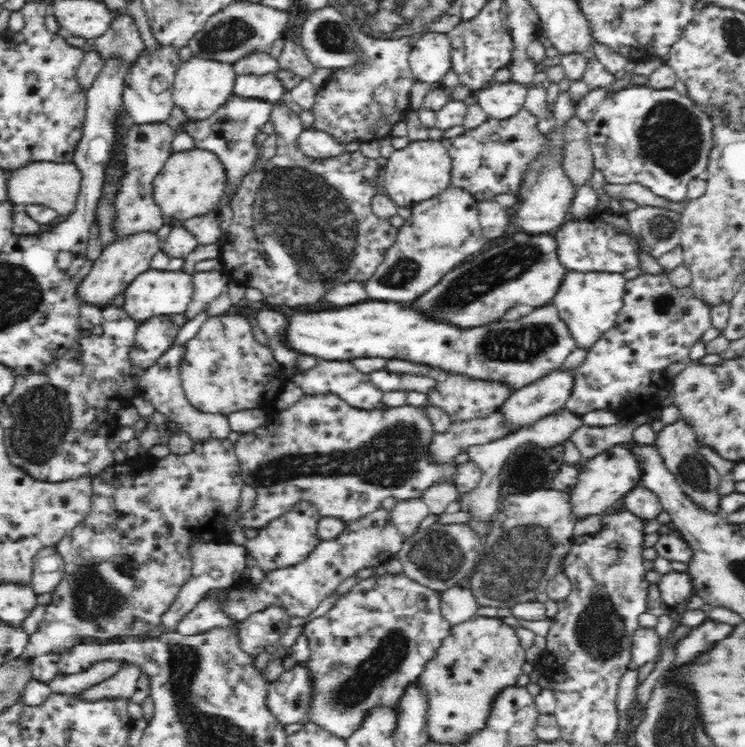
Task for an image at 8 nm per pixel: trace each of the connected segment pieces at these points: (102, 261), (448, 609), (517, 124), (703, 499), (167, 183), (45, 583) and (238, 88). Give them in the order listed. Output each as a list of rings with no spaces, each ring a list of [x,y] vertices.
[[[143,229],[119,236],[116,242],[105,246],[100,256],[90,265],[88,278],[80,284],[80,298],[87,304],[104,304],[114,296],[124,293],[130,282],[144,270],[151,267],[151,260],[159,252],[161,245],[158,233],[153,229]]]
[[[450,586],[439,592],[443,618],[452,625],[465,622],[475,616],[479,604],[474,593],[466,586]]]
[[[522,107],[518,112],[508,118],[487,117],[478,126],[468,128],[464,134],[454,138],[442,138],[444,147],[448,148],[452,157],[453,167],[451,172],[451,186],[467,188],[477,200],[492,199],[497,194],[512,194],[519,196],[527,174],[533,169],[533,162],[542,155],[550,155],[555,152],[558,155],[558,163],[562,166],[562,160],[566,154],[565,142],[554,145],[554,134],[543,134],[534,128],[534,116],[526,108]]]
[[[680,414],[676,422],[664,425],[655,434],[656,438],[652,447],[660,455],[664,466],[672,472],[684,494],[694,500],[696,505],[700,505],[708,509],[708,511],[712,511],[712,513],[719,513],[718,499],[721,498],[721,495],[717,492],[717,487],[721,476],[718,474],[718,470],[711,466],[710,462],[700,454],[702,444],[700,444],[698,435],[689,420]]]
[[[200,149],[173,153],[152,178],[152,196],[163,216],[178,220],[212,209],[224,188],[224,167],[212,152]]]
[[[46,548],[40,550],[34,558],[32,572],[27,583],[37,595],[52,592],[56,584],[60,582],[62,572],[64,572],[64,561],[60,554],[56,548]]]
[[[236,75],[234,87],[230,90],[230,97],[255,98],[272,103],[280,99],[284,91],[284,87],[279,84],[274,75]]]

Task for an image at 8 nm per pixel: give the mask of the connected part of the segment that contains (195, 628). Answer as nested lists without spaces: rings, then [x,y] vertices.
[[[202,598],[190,611],[178,624],[176,630],[178,634],[188,636],[190,634],[200,634],[200,632],[208,631],[212,628],[236,625],[210,599]]]

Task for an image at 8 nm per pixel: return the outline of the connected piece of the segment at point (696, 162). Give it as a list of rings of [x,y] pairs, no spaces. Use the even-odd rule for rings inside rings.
[[[629,85],[611,93],[598,107],[596,114],[588,120],[588,128],[593,166],[603,172],[606,182],[639,182],[672,204],[687,200],[686,184],[690,178],[704,175],[708,166],[708,154],[713,146],[713,138],[710,136],[712,119],[704,109],[696,105],[690,97],[682,96],[674,89],[655,90],[647,85]]]

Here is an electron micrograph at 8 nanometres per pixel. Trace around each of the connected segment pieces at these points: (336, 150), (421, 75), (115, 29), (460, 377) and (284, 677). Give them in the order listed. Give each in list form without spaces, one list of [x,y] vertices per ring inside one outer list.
[[[306,129],[300,136],[300,149],[304,154],[314,158],[334,158],[344,155],[353,145],[346,144],[340,139],[328,134],[323,130]]]
[[[427,31],[418,37],[408,52],[408,63],[415,81],[440,85],[444,76],[453,69],[452,44],[446,33]]]
[[[124,8],[126,12],[119,14],[115,12],[110,29],[99,38],[96,38],[94,47],[102,52],[102,57],[106,60],[108,52],[121,53],[128,63],[132,63],[144,48],[142,34],[134,22],[134,16]]]
[[[440,369],[432,372],[432,378],[438,379],[438,386],[427,393],[427,399],[430,404],[446,411],[446,420],[474,418],[474,416],[484,416],[488,412],[499,410],[502,403],[509,397],[508,394],[511,393],[506,385],[488,382],[488,380],[476,380],[466,374],[444,372]]]
[[[308,661],[296,662],[289,670],[286,667],[284,672],[274,681],[273,689],[267,694],[269,709],[284,724],[308,722],[311,716],[311,708],[315,699],[315,674],[311,671],[311,666],[307,665]]]

